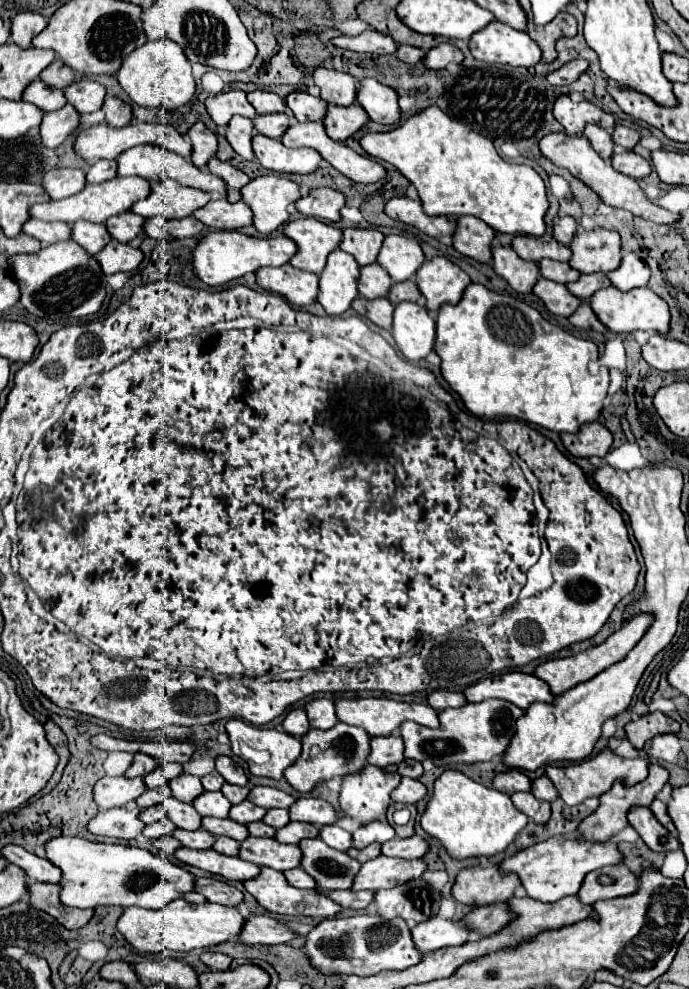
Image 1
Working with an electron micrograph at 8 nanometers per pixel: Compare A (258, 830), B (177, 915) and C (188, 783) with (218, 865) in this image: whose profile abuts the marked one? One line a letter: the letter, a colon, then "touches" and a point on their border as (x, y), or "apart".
A: apart
B: apart
C: apart

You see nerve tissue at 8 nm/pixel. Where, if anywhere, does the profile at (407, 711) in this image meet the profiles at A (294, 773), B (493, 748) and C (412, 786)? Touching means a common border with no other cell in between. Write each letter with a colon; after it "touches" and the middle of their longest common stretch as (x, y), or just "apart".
A: touches (356, 726)
B: touches (421, 724)
C: apart

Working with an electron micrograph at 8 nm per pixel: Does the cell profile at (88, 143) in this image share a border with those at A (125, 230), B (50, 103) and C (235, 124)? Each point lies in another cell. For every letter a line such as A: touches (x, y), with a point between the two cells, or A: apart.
A: apart
B: apart
C: apart

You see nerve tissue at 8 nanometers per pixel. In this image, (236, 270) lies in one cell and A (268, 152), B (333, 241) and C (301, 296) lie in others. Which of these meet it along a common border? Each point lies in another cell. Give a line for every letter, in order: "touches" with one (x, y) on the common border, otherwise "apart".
A: apart
B: touches (295, 246)
C: touches (270, 266)

